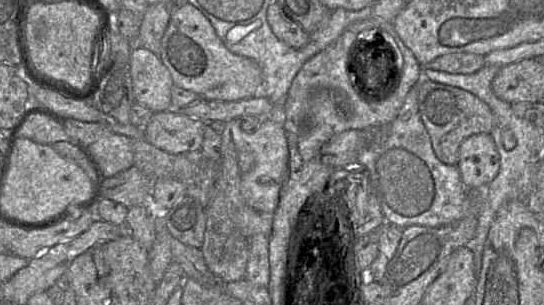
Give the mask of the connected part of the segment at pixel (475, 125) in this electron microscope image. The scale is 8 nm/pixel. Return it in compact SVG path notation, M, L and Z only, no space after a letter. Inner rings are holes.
M427 79L419 82L419 115L430 136L436 157L447 165L457 165L460 144L469 136L491 133L495 117L490 107L474 94L458 87Z

